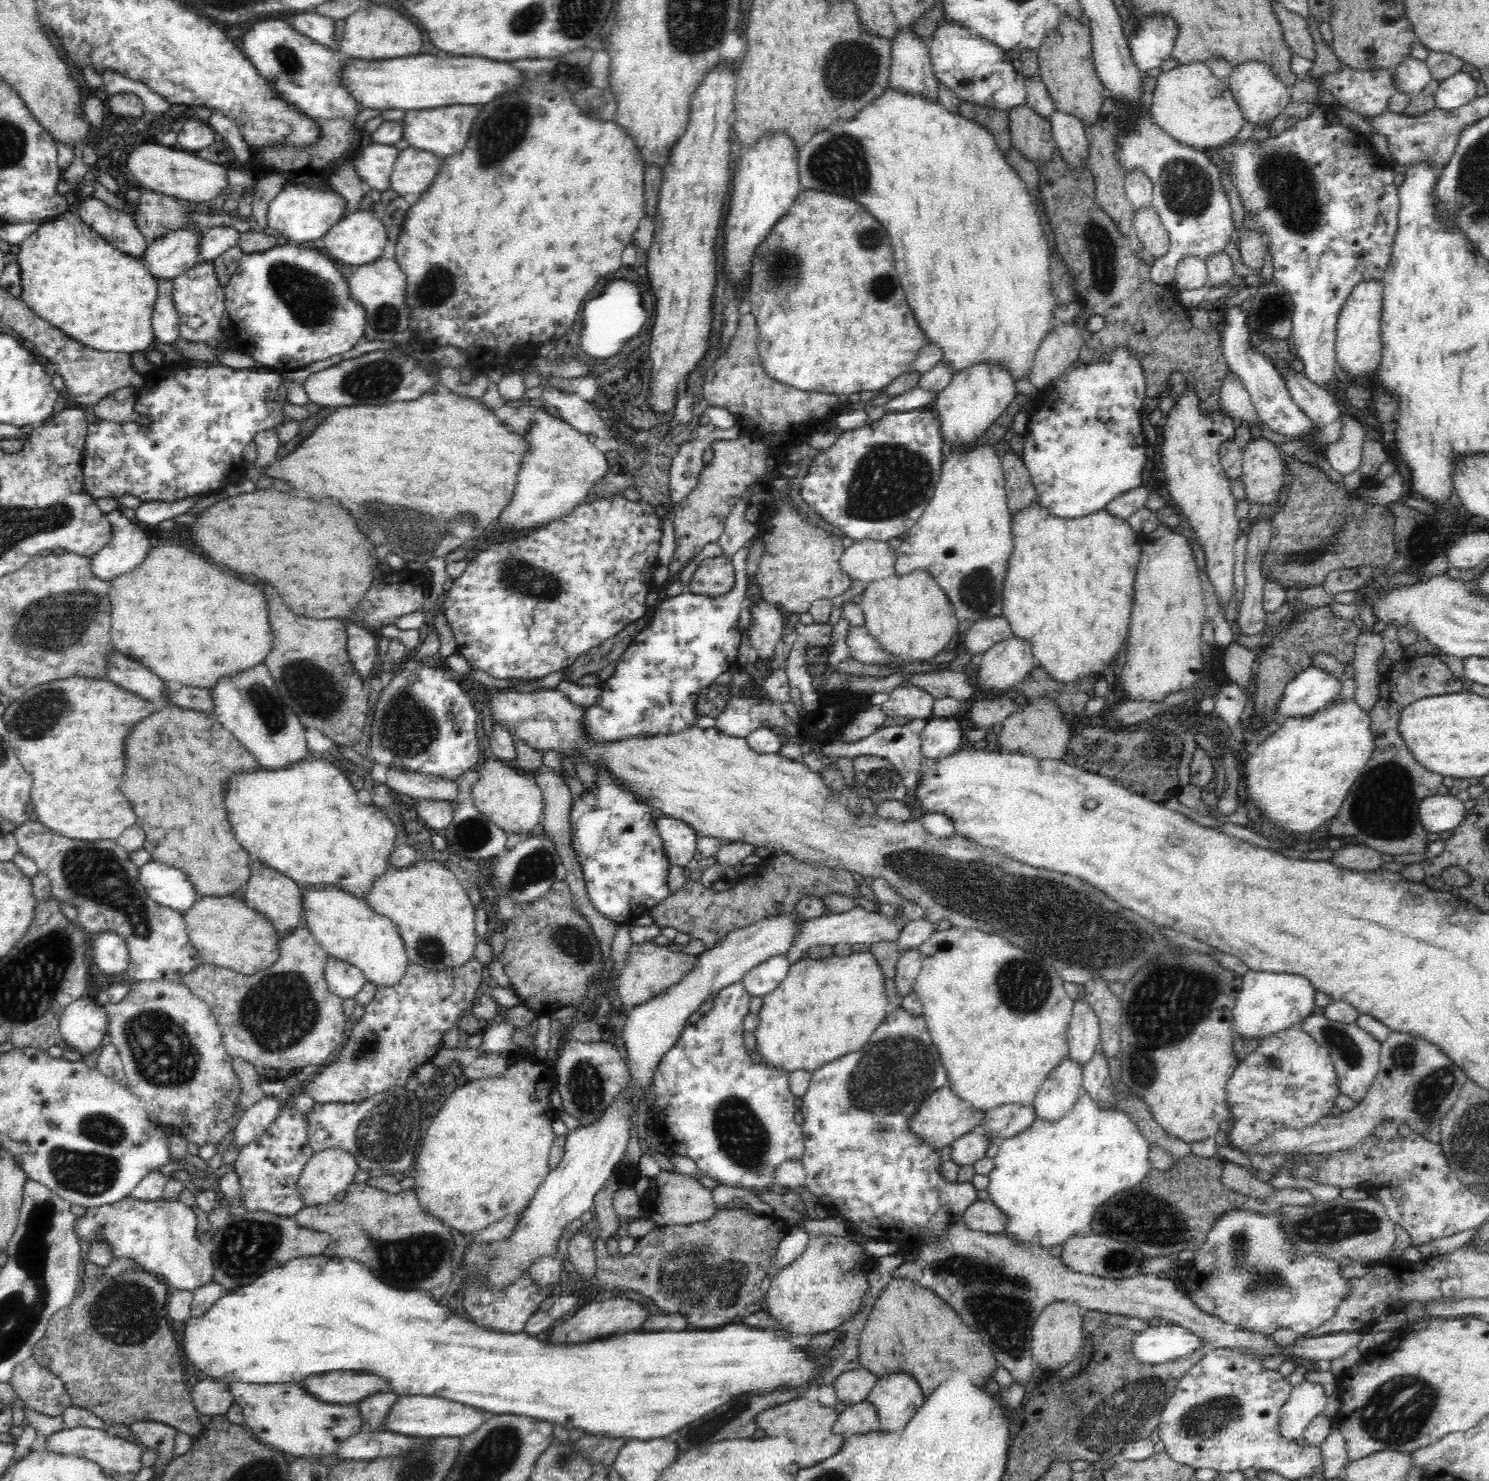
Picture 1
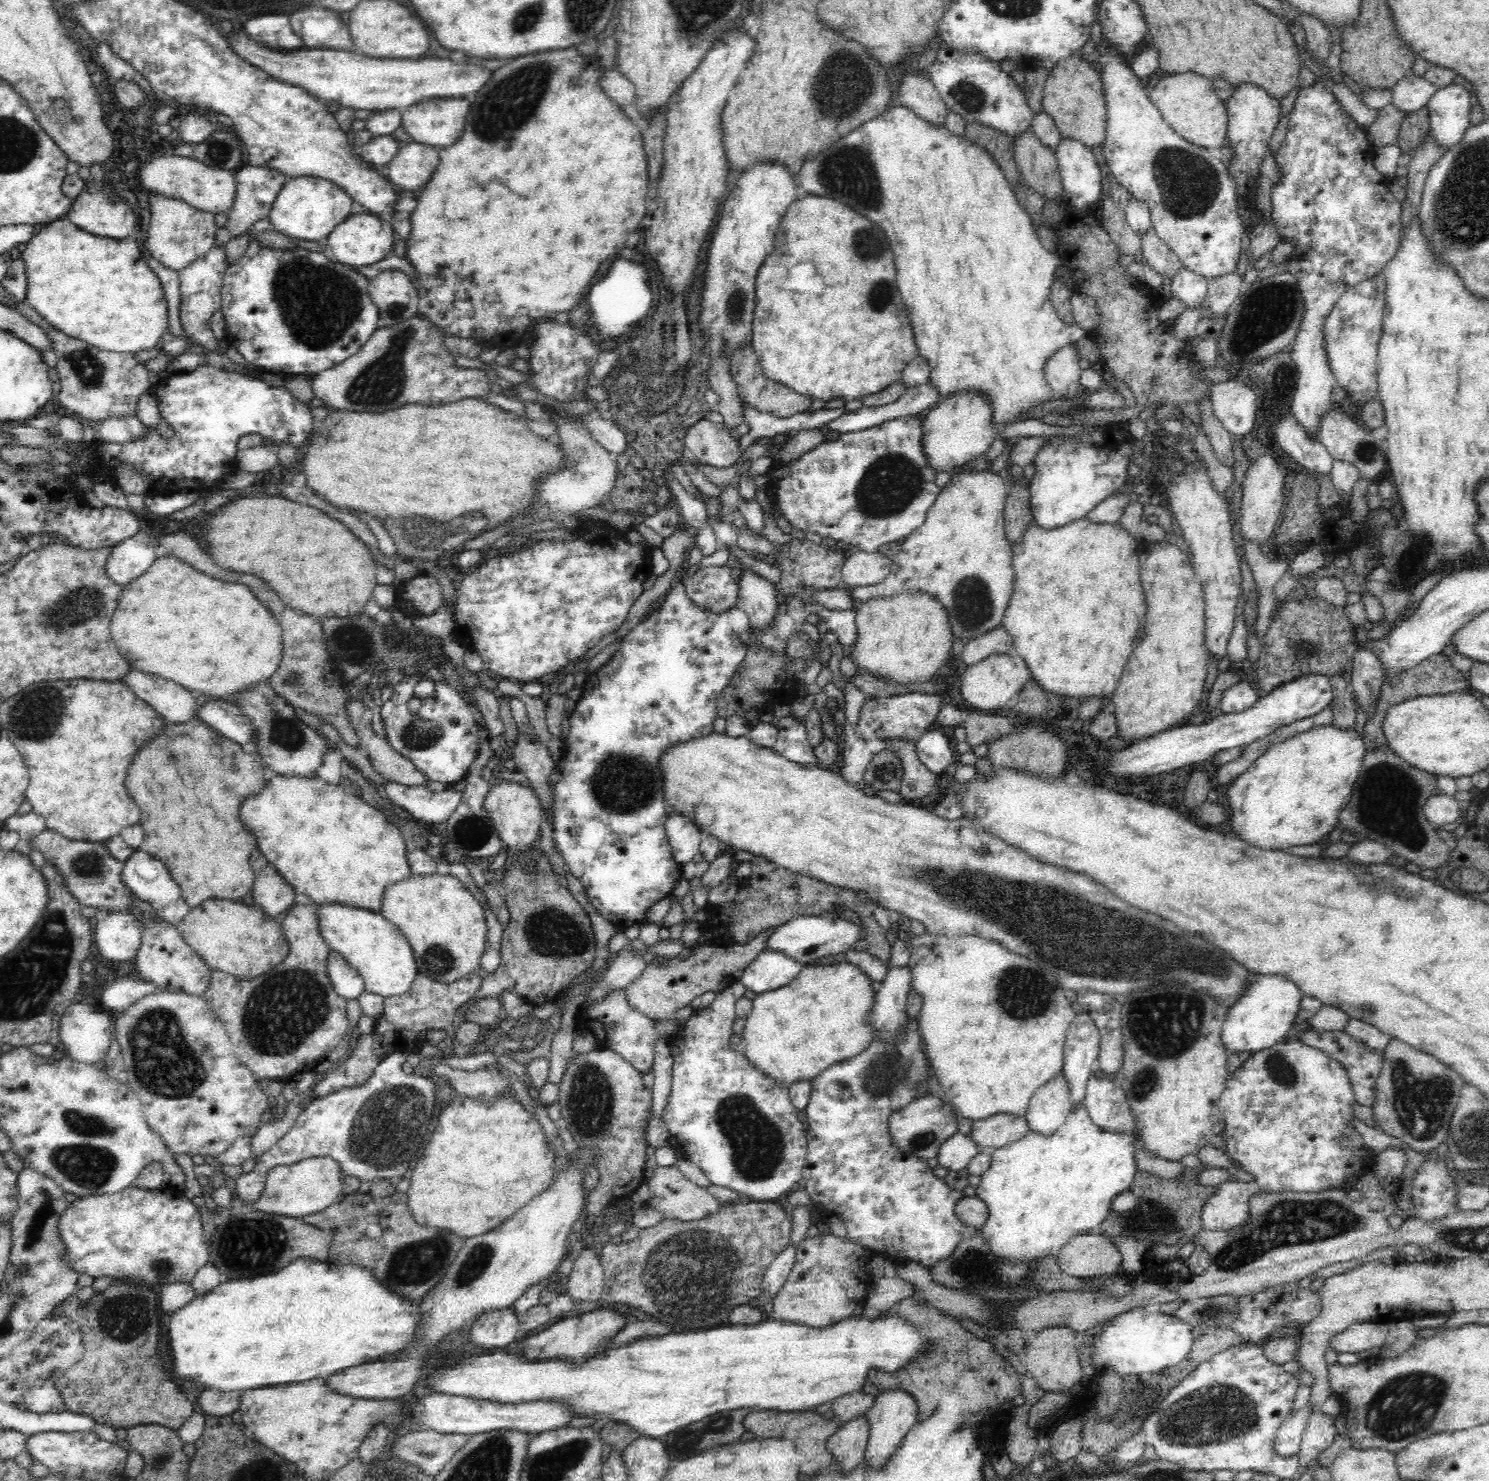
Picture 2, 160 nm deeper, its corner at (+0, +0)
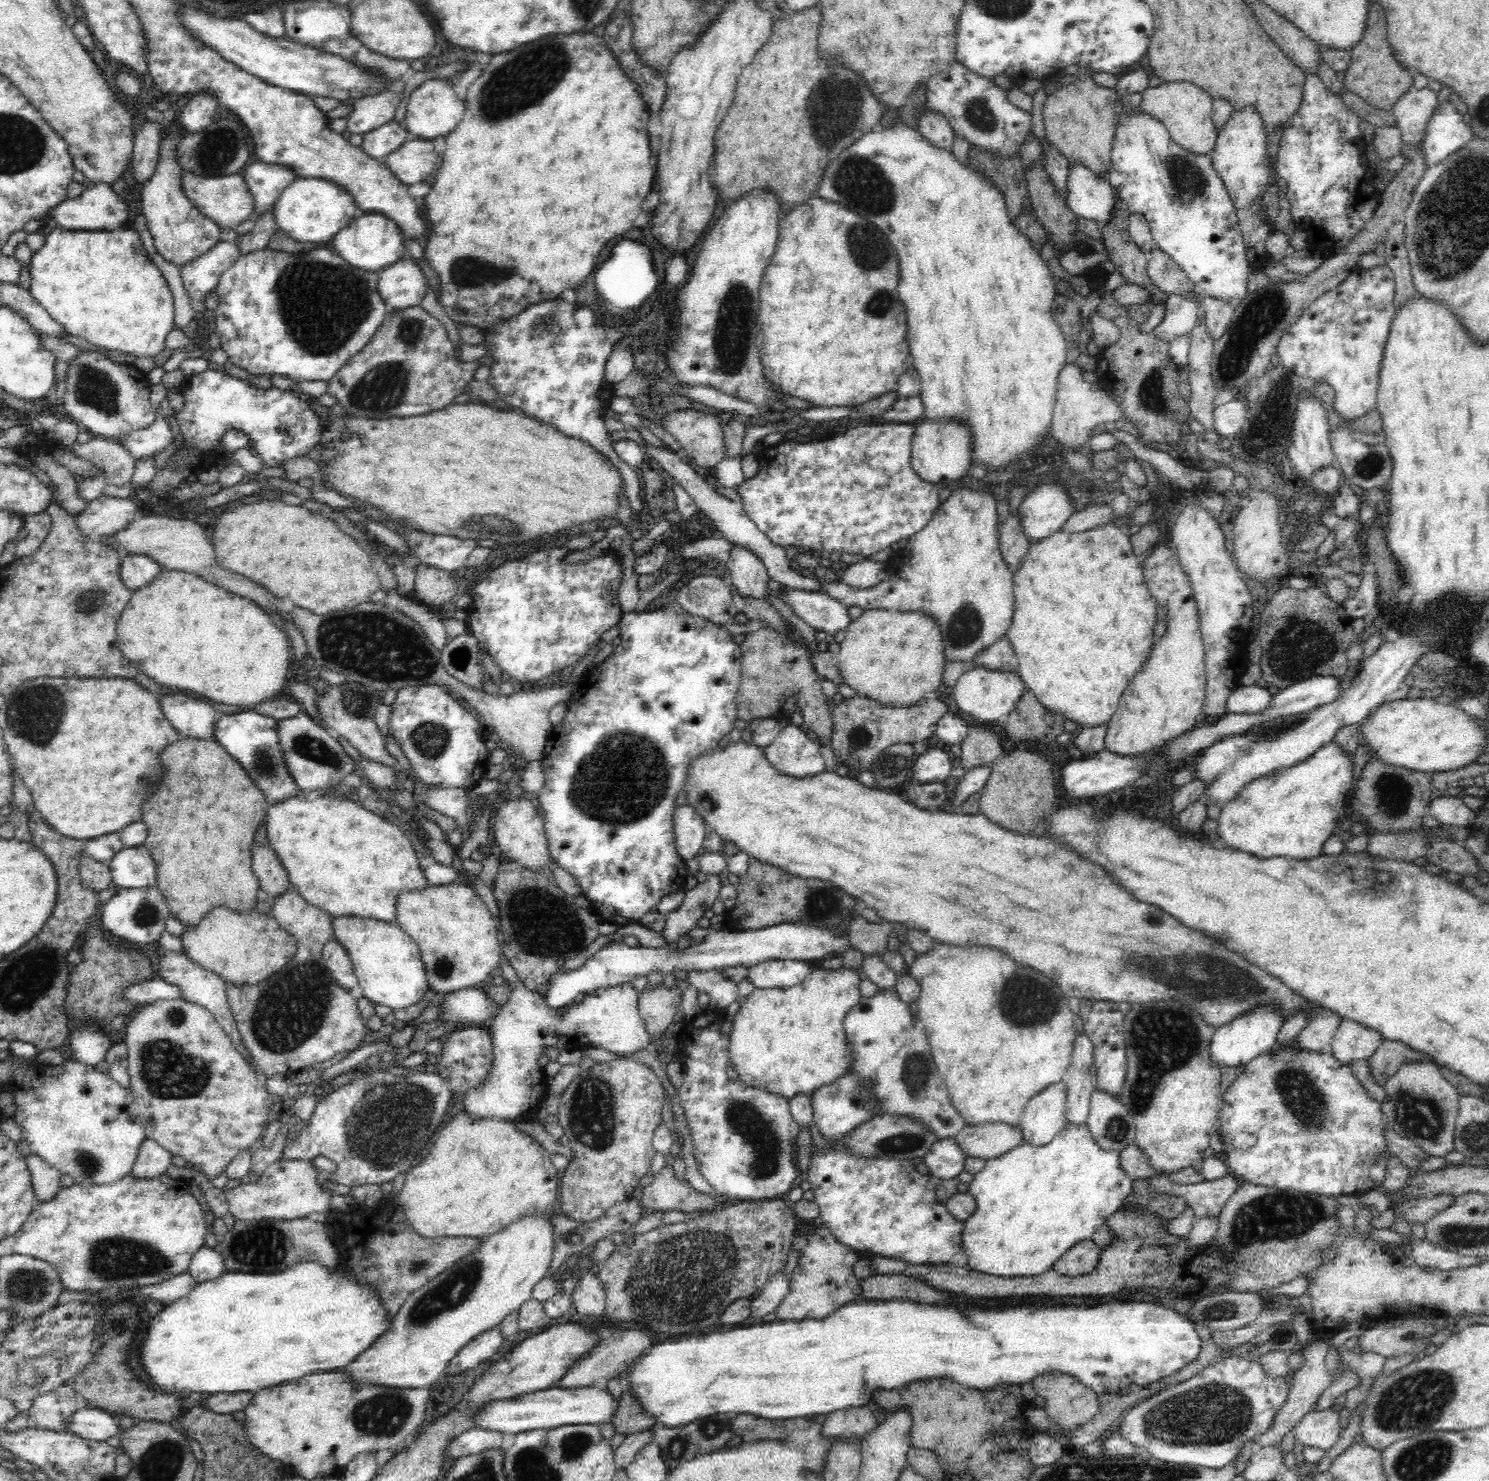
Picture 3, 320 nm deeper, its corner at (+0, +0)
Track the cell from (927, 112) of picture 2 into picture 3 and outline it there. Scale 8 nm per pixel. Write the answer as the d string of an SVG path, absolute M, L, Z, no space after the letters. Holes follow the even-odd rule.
M926 109L918 126L922 137L935 148L948 152L951 152L951 149L954 148L956 135L948 124L948 119L942 114L930 112Z

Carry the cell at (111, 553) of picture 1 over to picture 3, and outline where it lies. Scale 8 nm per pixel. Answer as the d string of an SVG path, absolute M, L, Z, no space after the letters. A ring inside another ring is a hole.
M127 555L120 562L119 577L132 591L148 586L162 572L162 567L146 555Z

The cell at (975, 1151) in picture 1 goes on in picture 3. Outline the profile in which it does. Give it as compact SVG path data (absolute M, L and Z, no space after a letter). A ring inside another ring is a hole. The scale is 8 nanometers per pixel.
M954 1137L937 1140L923 1156L923 1163L928 1167L928 1178L934 1181L958 1178L963 1172L967 1160L963 1150Z

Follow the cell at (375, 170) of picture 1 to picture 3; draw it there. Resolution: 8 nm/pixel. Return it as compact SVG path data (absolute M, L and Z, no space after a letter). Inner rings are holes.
M395 118L383 126L363 135L361 148L369 157L383 160L387 154L394 152L407 142L408 130L403 121Z

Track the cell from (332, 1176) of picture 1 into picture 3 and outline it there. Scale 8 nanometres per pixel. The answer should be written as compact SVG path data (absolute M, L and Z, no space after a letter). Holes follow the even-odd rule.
M280 1158L268 1166L262 1174L249 1183L225 1190L228 1212L236 1221L249 1220L292 1220L308 1217L312 1213L323 1213L329 1209L332 1193L322 1189L320 1183L324 1177L317 1176L318 1169L308 1159L287 1160Z

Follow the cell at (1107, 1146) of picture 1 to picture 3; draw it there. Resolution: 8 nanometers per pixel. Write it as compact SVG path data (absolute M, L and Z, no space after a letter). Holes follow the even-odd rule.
M1067 1124L1046 1146L1032 1146L1031 1143L1023 1143L1020 1146L1014 1147L1010 1152L1000 1155L998 1158L988 1159L985 1162L984 1168L974 1175L969 1182L968 1193L974 1197L976 1208L974 1212L963 1221L963 1252L966 1253L966 1264L975 1271L984 1272L999 1277L1033 1277L1042 1274L1044 1271L1053 1268L1053 1264L1065 1253L1072 1248L1076 1243L1083 1240L1088 1240L1094 1231L1101 1224L1107 1221L1110 1214L1122 1206L1123 1202L1132 1194L1133 1181L1120 1169L1119 1166L1119 1151L1105 1151L1095 1142L1091 1131L1084 1124Z

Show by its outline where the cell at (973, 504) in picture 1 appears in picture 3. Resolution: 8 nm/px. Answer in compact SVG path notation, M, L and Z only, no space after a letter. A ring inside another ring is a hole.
M964 488L964 490L958 490L958 492L951 494L948 497L948 500L936 509L936 512L932 515L932 518L929 519L928 524L920 530L920 532L917 532L909 537L907 546L904 548L904 558L900 558L900 560L898 560L898 570L896 570L896 574L892 574L890 578L887 577L877 586L870 588L870 590L855 590L842 582L822 581L822 579L818 579L816 575L812 575L810 572L808 572L808 576L819 584L824 593L828 594L831 598L839 600L845 607L859 606L864 609L864 611L896 610L926 612L927 615L930 615L931 618L939 624L940 634L943 635L944 658L946 658L947 661L973 663L973 660L980 651L986 650L989 646L992 646L997 639L1005 637L1005 634L1008 632L1008 629L1012 623L1015 605L1015 598L1013 595L1013 573L1007 568L1007 564L1004 563L999 550L996 503L997 502L994 502L994 498L992 498L988 492L974 492L974 490L966 490L966 488Z

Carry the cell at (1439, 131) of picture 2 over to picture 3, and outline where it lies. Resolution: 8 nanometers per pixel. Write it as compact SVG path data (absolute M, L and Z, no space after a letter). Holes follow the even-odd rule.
M1448 103L1438 106L1432 118L1422 144L1424 165L1433 167L1473 140L1468 124L1462 121L1462 115Z

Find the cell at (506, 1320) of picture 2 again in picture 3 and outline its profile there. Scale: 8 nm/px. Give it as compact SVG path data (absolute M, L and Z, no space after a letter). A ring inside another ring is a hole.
M493 1327L492 1330L484 1331L482 1334L477 1335L468 1344L465 1344L460 1349L460 1352L449 1362L443 1373L445 1379L463 1374L467 1370L472 1370L479 1366L479 1363L484 1362L490 1356L494 1356L498 1352L502 1340L498 1327Z

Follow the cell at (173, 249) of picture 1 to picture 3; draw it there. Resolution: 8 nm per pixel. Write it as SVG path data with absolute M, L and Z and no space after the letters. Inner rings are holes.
M176 134L162 137L154 174L142 183L142 215L153 236L156 250L172 264L184 266L192 259L206 254L220 240L220 227L212 219L204 217L188 200L181 185L184 170L177 161L180 138Z

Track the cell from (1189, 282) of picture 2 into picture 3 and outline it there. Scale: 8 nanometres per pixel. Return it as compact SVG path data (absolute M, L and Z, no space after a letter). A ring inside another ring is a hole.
M1170 295L1167 299L1162 320L1150 331L1164 342L1190 334L1201 321L1201 301L1192 301L1188 297Z

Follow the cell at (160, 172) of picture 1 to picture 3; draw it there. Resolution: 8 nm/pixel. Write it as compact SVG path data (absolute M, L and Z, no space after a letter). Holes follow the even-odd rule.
M184 171L181 185L190 203L204 216L212 219L220 228L231 228L256 218L254 197L249 191L245 178L238 174L221 176L195 175L192 171Z

